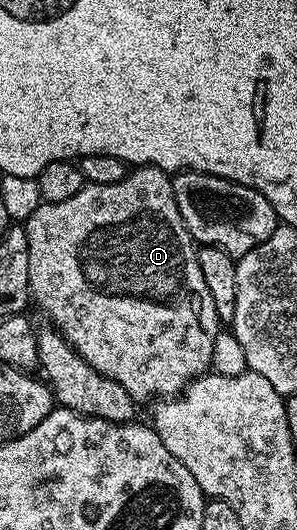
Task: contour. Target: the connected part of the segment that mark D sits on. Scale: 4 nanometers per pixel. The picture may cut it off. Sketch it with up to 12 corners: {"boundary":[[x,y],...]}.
{"boundary":[[172,176],[25,220],[29,295],[137,401],[221,330]]}

